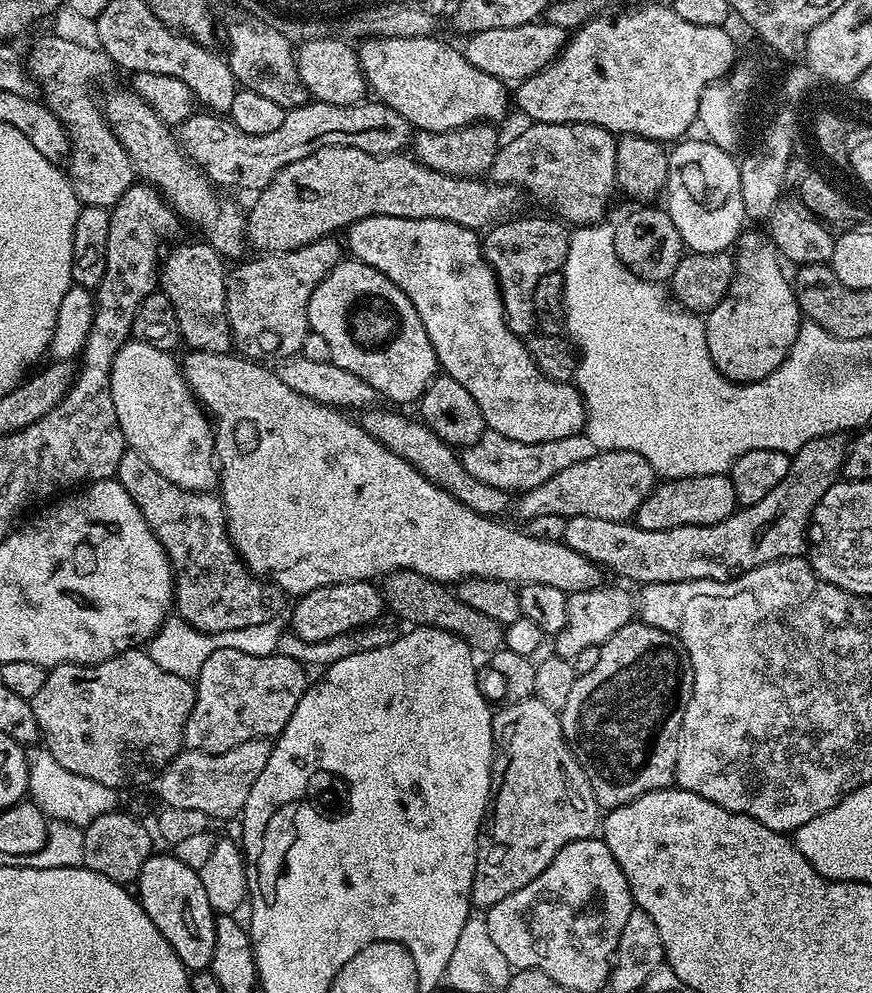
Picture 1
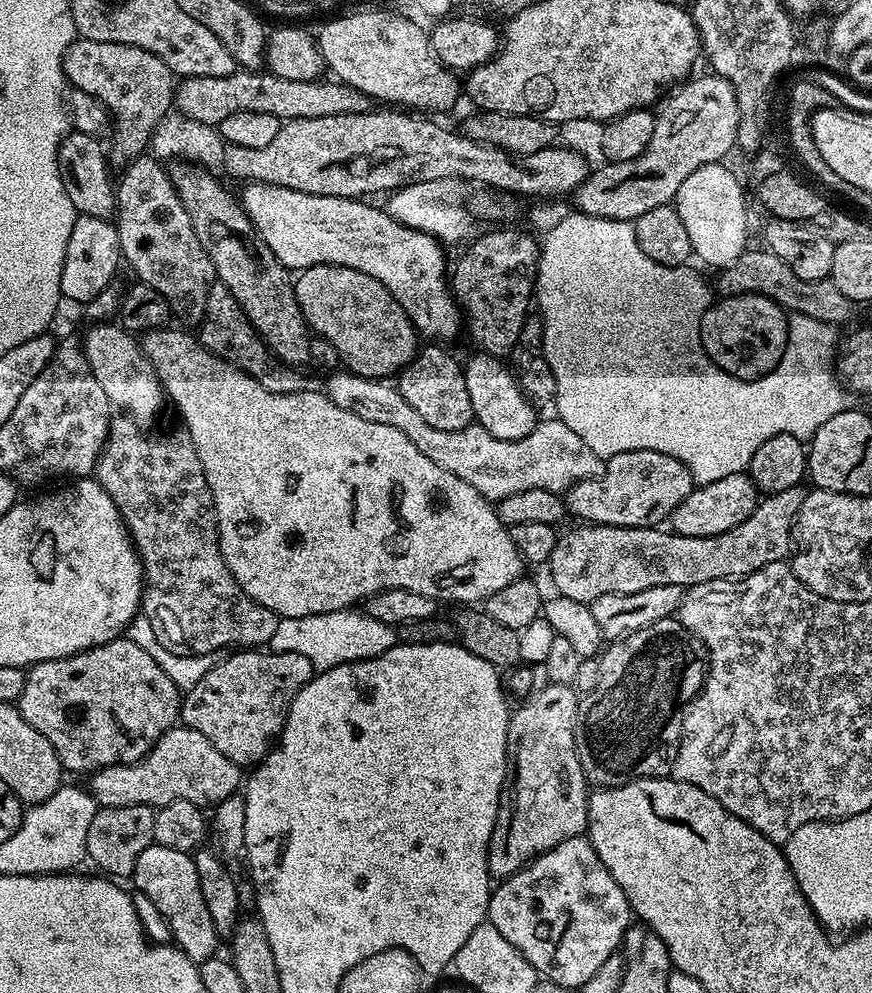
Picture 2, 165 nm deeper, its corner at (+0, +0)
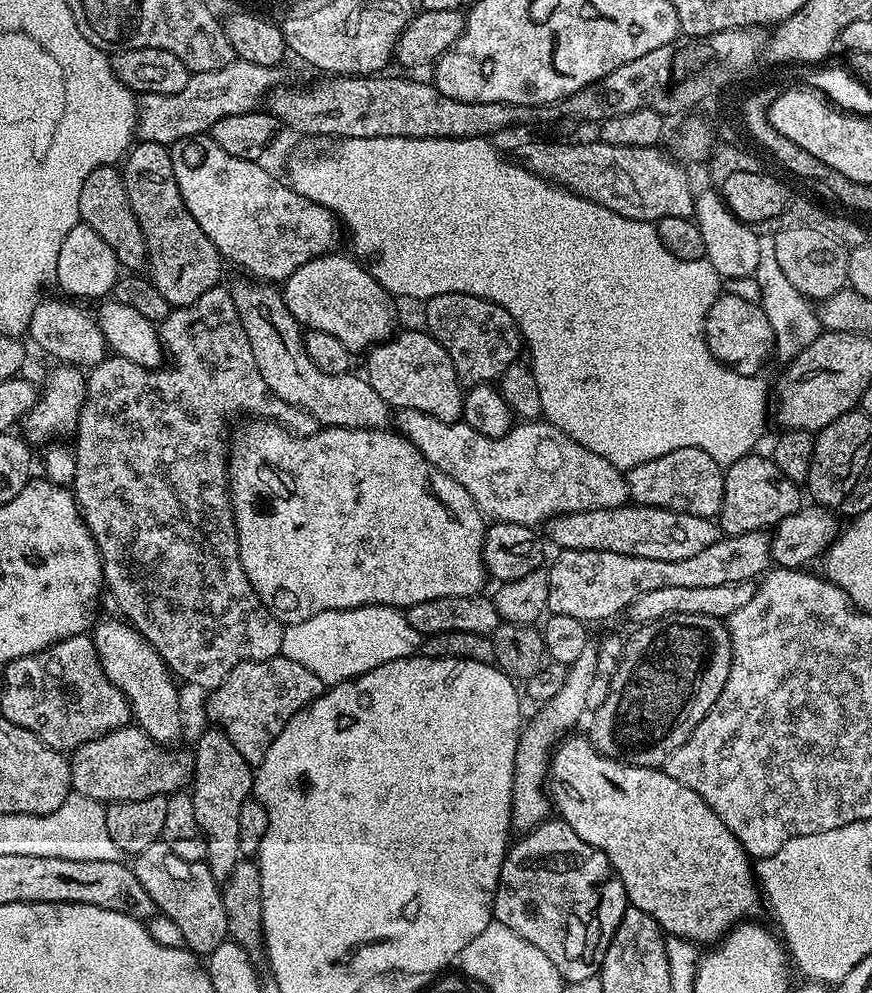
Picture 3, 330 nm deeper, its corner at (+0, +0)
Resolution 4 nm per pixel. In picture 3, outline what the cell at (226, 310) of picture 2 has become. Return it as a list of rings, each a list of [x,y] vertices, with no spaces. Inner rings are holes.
[[[217,286],[206,290],[198,302],[190,302],[190,306],[173,308],[172,313],[165,320],[159,321],[158,331],[160,342],[164,351],[170,357],[167,366],[147,368],[130,362],[130,358],[109,355],[101,364],[87,373],[86,398],[80,411],[80,417],[76,423],[74,433],[74,451],[76,454],[76,469],[74,478],[70,482],[70,491],[76,497],[76,504],[80,507],[80,516],[86,526],[100,555],[102,570],[104,571],[104,584],[112,591],[116,604],[120,607],[119,615],[127,623],[131,624],[148,643],[154,646],[154,650],[168,665],[168,671],[173,677],[185,680],[196,688],[211,690],[217,688],[242,662],[262,662],[271,656],[280,655],[282,646],[282,634],[285,625],[274,619],[270,610],[258,598],[254,586],[250,586],[250,578],[246,578],[246,570],[242,570],[242,562],[238,554],[238,538],[236,537],[236,519],[232,513],[232,494],[228,491],[228,453],[229,441],[224,440],[224,423],[231,416],[248,416],[244,418],[259,418],[280,427],[298,436],[308,436],[317,431],[316,419],[303,412],[300,408],[290,406],[266,386],[262,379],[262,373],[254,363],[254,354],[250,350],[250,338],[246,338],[246,330],[242,330],[242,318],[238,318],[238,310],[234,310],[234,298],[227,287]]]

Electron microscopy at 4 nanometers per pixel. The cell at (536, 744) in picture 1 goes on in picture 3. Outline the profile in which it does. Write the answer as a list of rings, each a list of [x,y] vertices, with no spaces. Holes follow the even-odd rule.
[[[589,642],[582,650],[582,655],[573,664],[568,665],[566,682],[562,682],[562,690],[558,690],[554,698],[544,703],[537,711],[540,713],[529,724],[527,721],[521,727],[518,750],[514,758],[514,790],[512,791],[512,826],[517,833],[530,832],[549,819],[550,796],[546,791],[548,763],[562,737],[571,733],[575,729],[572,727],[584,715],[586,716],[586,698],[590,694],[590,685],[594,682],[597,670],[598,650],[595,643]]]

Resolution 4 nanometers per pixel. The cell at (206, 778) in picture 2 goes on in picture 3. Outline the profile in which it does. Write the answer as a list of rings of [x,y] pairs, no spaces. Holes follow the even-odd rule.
[[[129,726],[80,744],[71,753],[71,791],[94,798],[105,805],[130,802],[138,798],[168,796],[181,791],[190,780],[190,760],[179,756],[171,747],[155,744],[142,729]]]

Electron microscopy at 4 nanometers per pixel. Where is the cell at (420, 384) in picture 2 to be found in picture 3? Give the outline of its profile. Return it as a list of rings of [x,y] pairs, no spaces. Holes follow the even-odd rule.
[[[397,331],[383,344],[368,349],[368,361],[363,369],[366,379],[370,386],[374,386],[378,398],[387,402],[389,409],[422,410],[442,422],[455,424],[464,415],[464,392],[454,362],[450,362],[450,354],[438,346],[433,336],[429,336],[427,331],[419,331]]]

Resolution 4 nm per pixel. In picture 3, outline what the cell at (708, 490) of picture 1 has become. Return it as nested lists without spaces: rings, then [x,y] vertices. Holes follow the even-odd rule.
[[[767,455],[743,456],[738,462],[727,465],[724,474],[724,501],[718,517],[721,533],[724,536],[741,536],[775,528],[782,522],[782,518],[790,518],[790,514],[794,514],[802,507],[800,492],[797,484],[786,478],[786,474],[782,474],[782,470],[778,470],[778,466]]]

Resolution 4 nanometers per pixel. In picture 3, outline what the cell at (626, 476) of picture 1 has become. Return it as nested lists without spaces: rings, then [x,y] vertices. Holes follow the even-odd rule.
[[[682,446],[682,450],[670,450],[670,454],[662,454],[662,458],[650,458],[650,462],[627,469],[628,498],[634,504],[669,508],[710,520],[720,515],[724,501],[724,474],[725,469],[714,462],[706,450]]]

